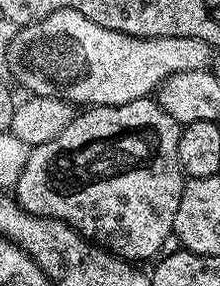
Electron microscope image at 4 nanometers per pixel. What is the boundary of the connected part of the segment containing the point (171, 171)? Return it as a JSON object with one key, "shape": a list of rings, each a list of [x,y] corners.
{"shape":[[[153,97],[119,106],[83,109],[75,113],[72,124],[68,124],[56,140],[48,140],[48,144],[31,149],[28,164],[24,164],[16,187],[18,203],[41,218],[67,222],[83,238],[111,250],[117,258],[142,264],[145,258],[161,255],[164,240],[171,238],[174,232],[174,217],[176,208],[180,208],[184,185],[178,159],[181,135],[182,126]]]}

